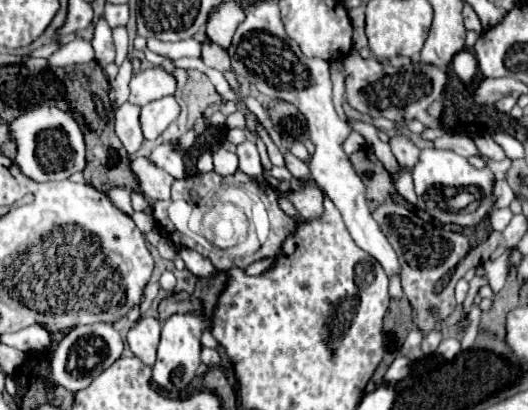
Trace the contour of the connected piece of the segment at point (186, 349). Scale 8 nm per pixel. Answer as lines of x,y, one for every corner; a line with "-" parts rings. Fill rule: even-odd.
171,315
161,329
161,343
157,349
157,361
153,365
153,381
163,389
163,391
173,391
173,389
185,389
191,379
195,377
195,371
201,363
199,351
201,351
201,331
207,327
209,319
205,315

